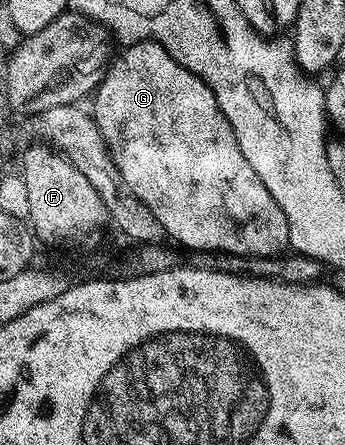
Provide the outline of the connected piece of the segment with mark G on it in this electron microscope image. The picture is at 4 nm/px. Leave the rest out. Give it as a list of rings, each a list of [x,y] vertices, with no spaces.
[[[133,42],[125,45],[121,50],[124,51],[121,54],[119,51],[111,59],[110,65],[101,77],[99,86],[94,91],[90,113],[102,132],[114,164],[118,164],[118,172],[122,172],[122,180],[126,180],[126,184],[130,184],[130,192],[134,192],[134,196],[138,196],[138,200],[142,200],[142,204],[146,204],[146,208],[150,208],[150,212],[154,212],[154,216],[158,216],[158,224],[162,224],[165,235],[169,239],[172,237],[173,243],[181,242],[184,248],[244,254],[248,258],[270,258],[279,255],[280,249],[285,249],[288,246],[286,216],[282,216],[282,208],[278,208],[274,196],[270,196],[270,192],[266,192],[266,184],[262,184],[262,180],[258,180],[258,172],[254,172],[254,168],[250,168],[246,156],[242,156],[242,148],[238,148],[238,140],[234,140],[234,128],[230,128],[230,120],[226,120],[226,116],[222,116],[222,108],[218,108],[218,100],[214,100],[214,92],[210,92],[207,84],[198,76],[194,76],[194,72],[182,68],[182,64],[178,64],[178,60],[174,60],[174,56],[170,56],[170,52],[166,52],[166,48],[162,48],[162,44]]]

